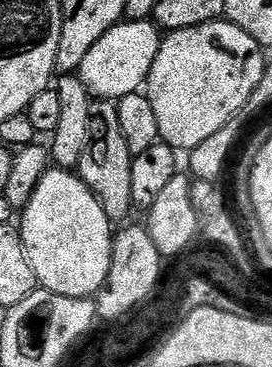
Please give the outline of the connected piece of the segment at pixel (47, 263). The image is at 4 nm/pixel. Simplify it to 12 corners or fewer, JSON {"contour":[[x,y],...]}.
{"contour":[[50,167],[20,217],[38,286],[96,298],[115,229]]}

